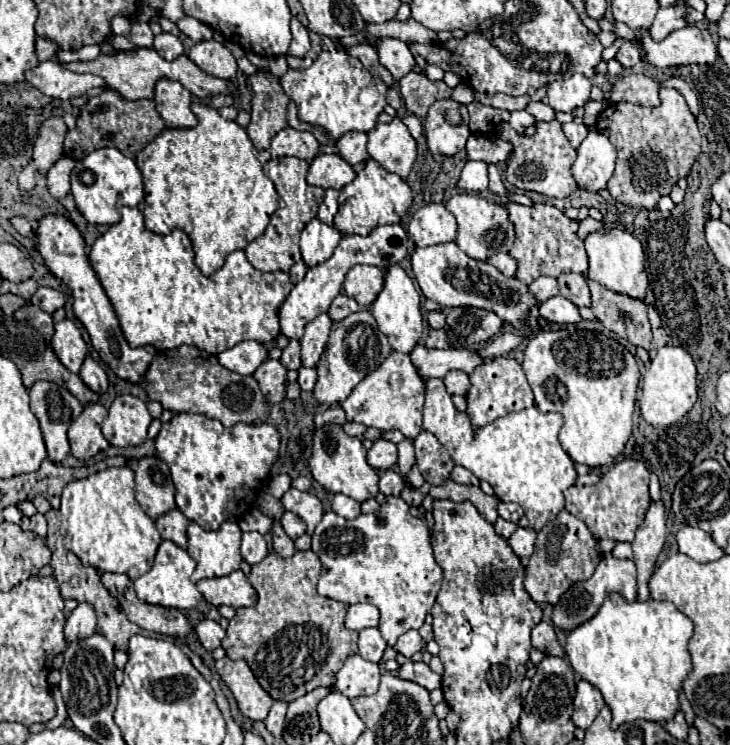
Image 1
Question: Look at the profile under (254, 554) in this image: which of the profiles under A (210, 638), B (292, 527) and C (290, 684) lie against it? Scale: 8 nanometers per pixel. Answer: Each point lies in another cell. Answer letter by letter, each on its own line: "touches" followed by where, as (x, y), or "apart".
A: apart
B: apart
C: touches (261, 560)

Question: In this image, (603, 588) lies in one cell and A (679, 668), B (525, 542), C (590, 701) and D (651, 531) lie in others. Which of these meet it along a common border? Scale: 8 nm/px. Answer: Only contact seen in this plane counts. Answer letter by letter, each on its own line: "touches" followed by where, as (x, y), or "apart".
A: touches (600, 607)
B: apart
C: apart
D: touches (636, 578)

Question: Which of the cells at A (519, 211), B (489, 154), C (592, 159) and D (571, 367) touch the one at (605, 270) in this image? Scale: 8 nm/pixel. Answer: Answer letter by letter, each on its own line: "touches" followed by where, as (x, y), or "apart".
A: touches (587, 257)
B: apart
C: apart
D: apart

